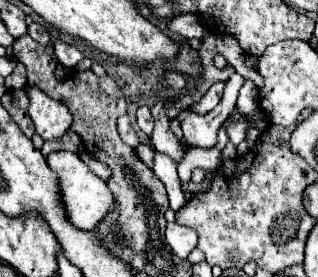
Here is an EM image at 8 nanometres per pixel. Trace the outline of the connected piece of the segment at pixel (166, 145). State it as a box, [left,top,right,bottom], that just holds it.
[150,102,186,162]

